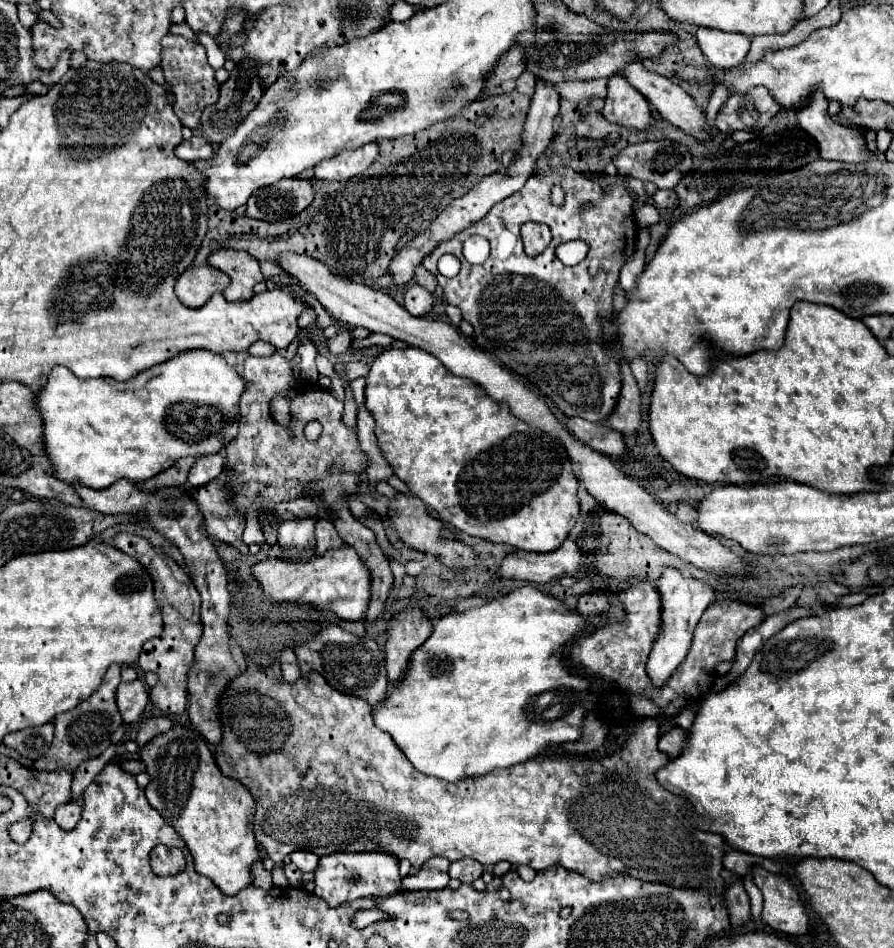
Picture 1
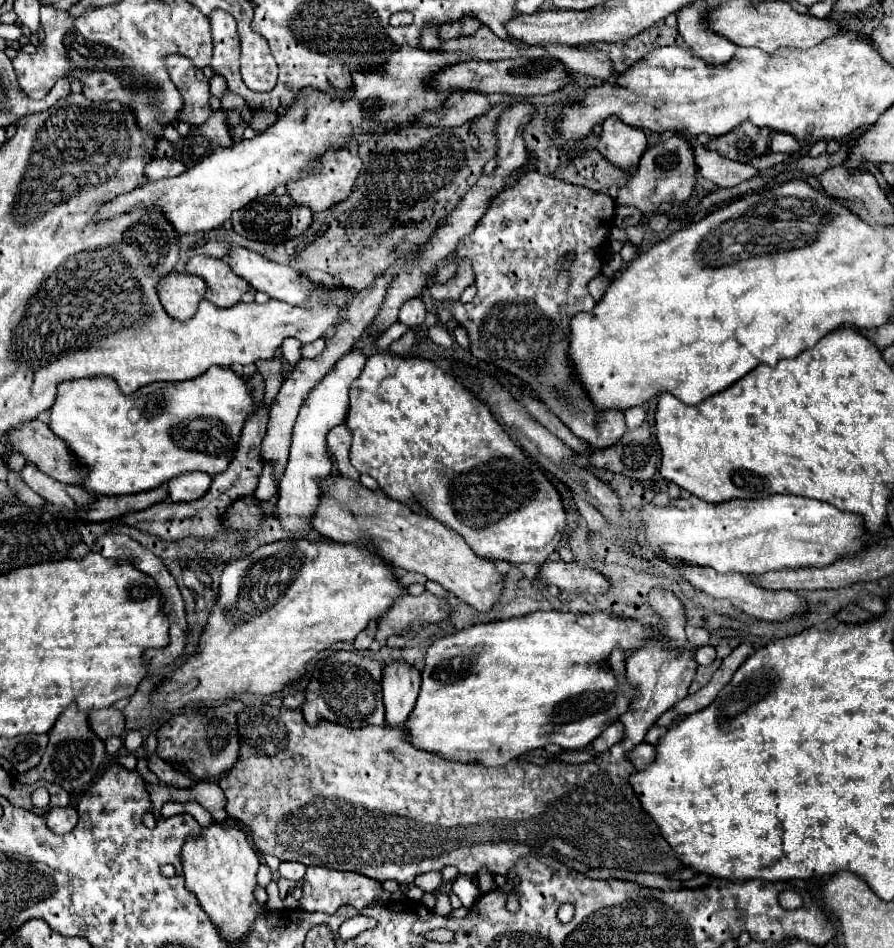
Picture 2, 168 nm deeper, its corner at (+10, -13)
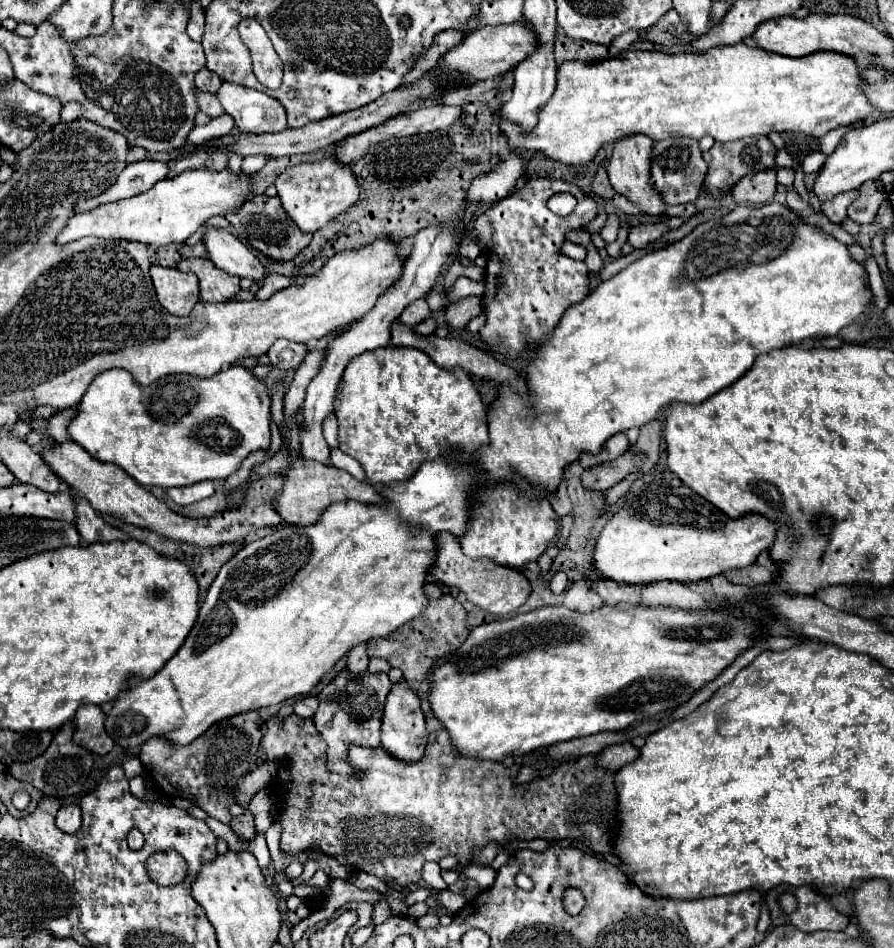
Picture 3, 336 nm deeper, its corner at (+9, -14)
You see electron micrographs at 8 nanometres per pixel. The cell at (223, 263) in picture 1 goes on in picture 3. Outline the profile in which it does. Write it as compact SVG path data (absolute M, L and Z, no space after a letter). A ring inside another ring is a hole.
M188 257L178 263L180 271L190 271L200 281L200 299L208 303L218 301L230 301L240 291L240 279L234 275L228 275L226 271L220 271L210 259L202 257Z

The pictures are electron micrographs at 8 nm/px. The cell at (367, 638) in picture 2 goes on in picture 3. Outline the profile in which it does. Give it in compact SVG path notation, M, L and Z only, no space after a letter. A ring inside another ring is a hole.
M360 643L360 645L356 645L356 647L348 653L348 665L346 665L346 667L348 667L354 675L362 675L362 673L368 669L366 645L368 645L368 643Z

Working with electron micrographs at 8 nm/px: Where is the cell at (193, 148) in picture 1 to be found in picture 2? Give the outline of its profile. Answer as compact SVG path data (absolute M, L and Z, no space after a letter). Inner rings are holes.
M153 158L147 166L145 166L145 176L147 180L161 180L161 178L169 178L169 176L177 176L183 174L187 168L181 166L183 162L179 160L169 160L169 158Z

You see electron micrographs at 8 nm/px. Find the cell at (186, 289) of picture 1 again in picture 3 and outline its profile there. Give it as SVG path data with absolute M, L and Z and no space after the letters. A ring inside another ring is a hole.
M154 265L150 269L150 277L162 307L166 307L172 315L186 317L192 307L200 301L198 279L194 273L182 273L180 269L164 269Z

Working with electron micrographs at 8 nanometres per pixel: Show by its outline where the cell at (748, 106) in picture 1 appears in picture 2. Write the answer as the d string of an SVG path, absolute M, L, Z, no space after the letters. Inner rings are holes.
M745 122L731 134L715 138L715 146L723 158L731 158L737 162L751 162L753 158L759 158L767 154L769 150L769 138L771 132L767 128L757 128L751 122Z

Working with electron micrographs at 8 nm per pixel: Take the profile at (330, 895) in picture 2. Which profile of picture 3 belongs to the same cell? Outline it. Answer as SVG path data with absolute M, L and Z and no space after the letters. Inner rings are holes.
M298 885L298 887L294 887L294 895L300 897L306 905L318 905L324 909L328 903L328 897L330 897L330 885L326 885L326 887Z

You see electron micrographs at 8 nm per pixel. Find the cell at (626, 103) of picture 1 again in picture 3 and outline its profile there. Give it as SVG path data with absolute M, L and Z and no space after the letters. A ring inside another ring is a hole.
M630 135L630 137L618 139L614 143L614 151L612 151L612 157L608 161L606 171L608 171L612 187L616 191L620 191L622 195L626 195L632 203L636 203L642 213L662 215L664 213L664 203L648 183L648 177L650 177L650 153L652 153L652 139L648 139L646 135Z

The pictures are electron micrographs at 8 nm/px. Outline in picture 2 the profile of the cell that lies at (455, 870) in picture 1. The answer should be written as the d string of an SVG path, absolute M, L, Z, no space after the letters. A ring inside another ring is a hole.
M439 892L437 894L437 904L433 908L435 914L441 914L441 916L447 916L451 912L451 904L449 904L449 896L445 892Z

